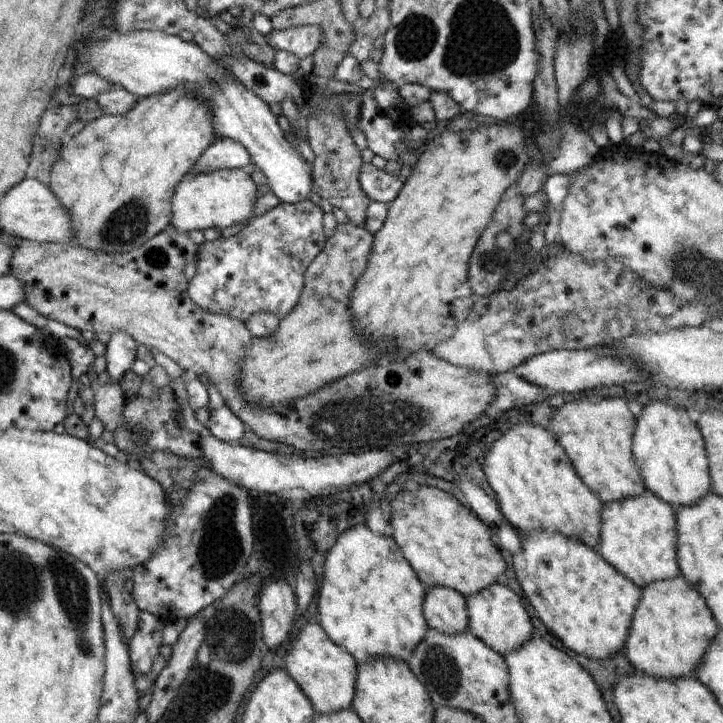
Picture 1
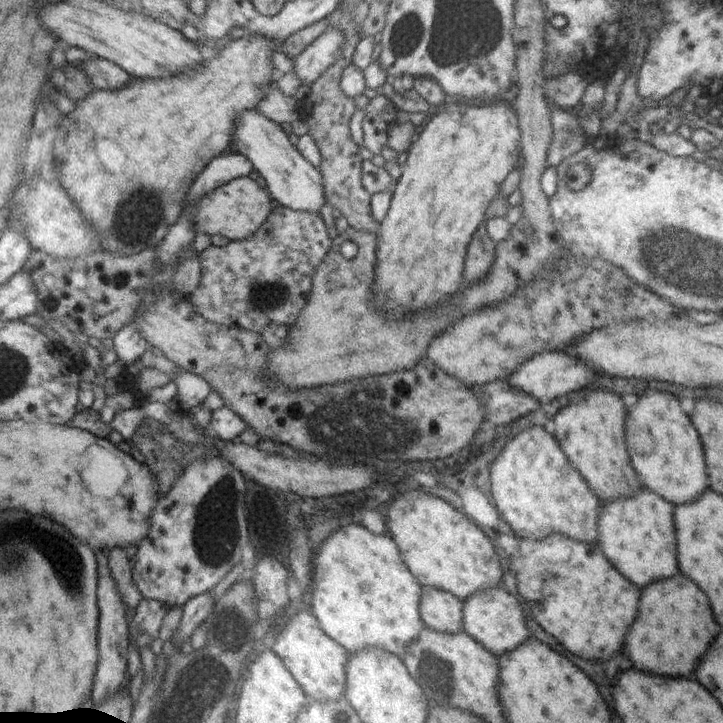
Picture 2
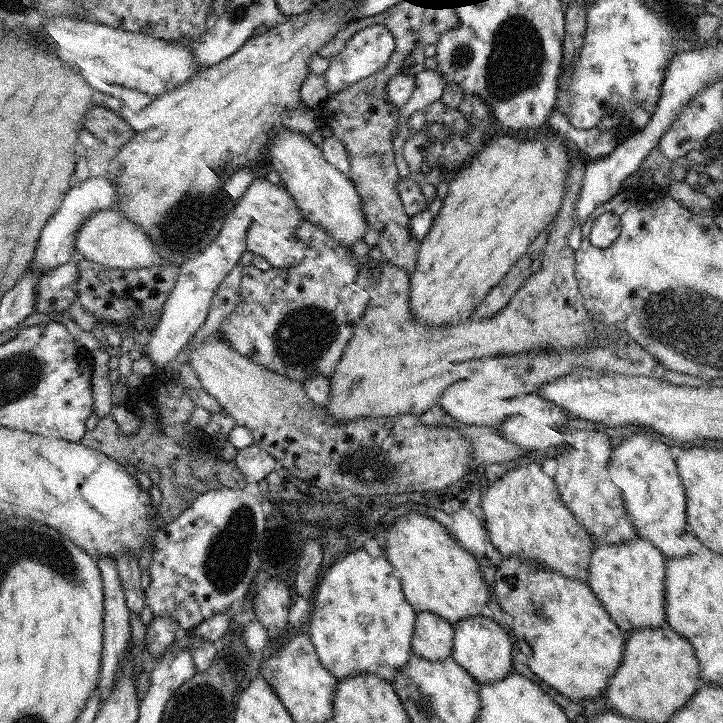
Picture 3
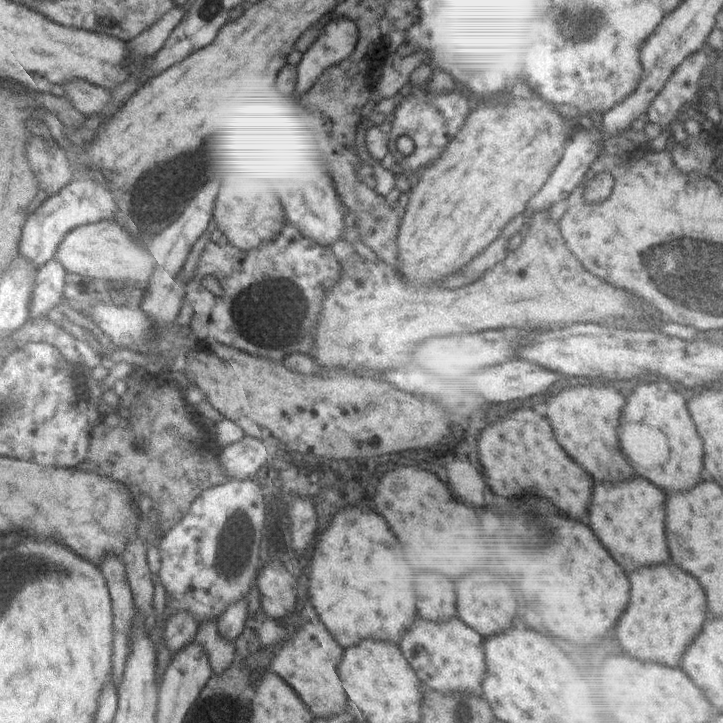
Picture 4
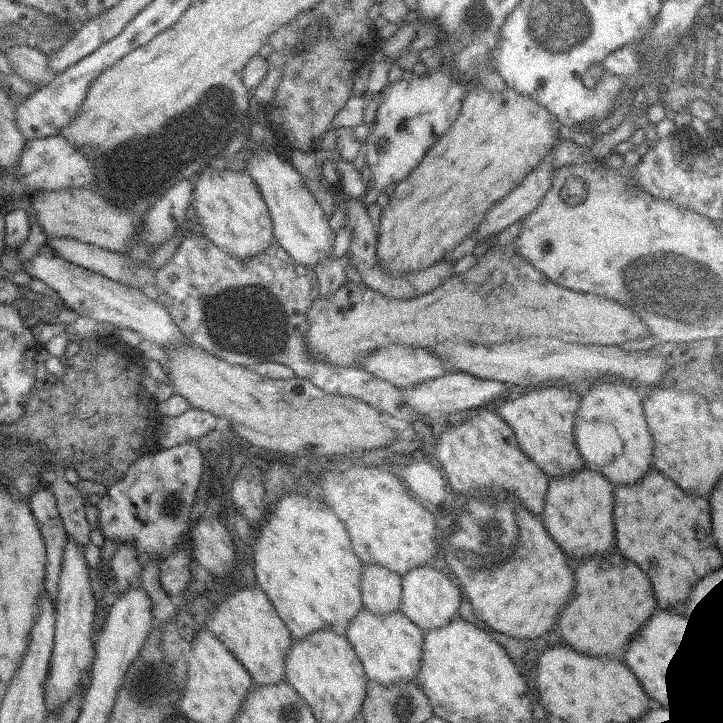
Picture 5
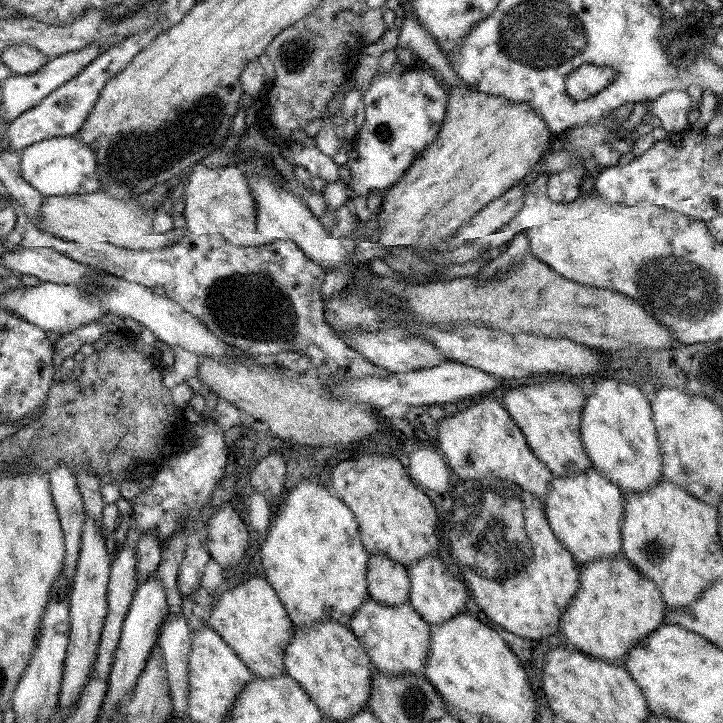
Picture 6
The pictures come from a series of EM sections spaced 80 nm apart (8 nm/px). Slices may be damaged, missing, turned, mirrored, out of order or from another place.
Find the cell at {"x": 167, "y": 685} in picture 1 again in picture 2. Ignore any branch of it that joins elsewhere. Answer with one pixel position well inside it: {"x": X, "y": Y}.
{"x": 197, "y": 609}

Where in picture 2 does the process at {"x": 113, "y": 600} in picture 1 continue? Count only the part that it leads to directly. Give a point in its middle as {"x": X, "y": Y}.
{"x": 122, "y": 575}

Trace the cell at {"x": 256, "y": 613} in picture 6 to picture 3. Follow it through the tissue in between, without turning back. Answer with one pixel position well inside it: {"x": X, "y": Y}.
{"x": 307, "y": 690}

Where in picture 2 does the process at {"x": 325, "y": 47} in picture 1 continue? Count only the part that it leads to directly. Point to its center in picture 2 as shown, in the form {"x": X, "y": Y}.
{"x": 329, "y": 115}

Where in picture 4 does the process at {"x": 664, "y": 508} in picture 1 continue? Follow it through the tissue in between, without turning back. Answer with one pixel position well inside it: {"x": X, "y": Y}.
{"x": 629, "y": 519}

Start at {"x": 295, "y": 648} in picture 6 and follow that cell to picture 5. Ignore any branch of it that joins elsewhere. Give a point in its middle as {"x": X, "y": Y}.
{"x": 324, "y": 669}

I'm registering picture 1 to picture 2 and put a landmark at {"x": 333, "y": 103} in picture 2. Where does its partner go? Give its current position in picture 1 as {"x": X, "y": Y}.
{"x": 330, "y": 91}

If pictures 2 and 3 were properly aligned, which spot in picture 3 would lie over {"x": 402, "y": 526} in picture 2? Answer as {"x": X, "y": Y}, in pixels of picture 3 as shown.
{"x": 404, "y": 557}

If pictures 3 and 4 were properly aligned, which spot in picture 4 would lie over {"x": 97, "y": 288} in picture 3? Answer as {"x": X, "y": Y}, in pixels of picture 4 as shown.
{"x": 77, "y": 299}

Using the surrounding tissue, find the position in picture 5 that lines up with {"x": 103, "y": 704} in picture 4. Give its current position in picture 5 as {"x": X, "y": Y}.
{"x": 42, "y": 650}

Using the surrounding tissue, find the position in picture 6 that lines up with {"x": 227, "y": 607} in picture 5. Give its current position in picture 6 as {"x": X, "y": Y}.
{"x": 237, "y": 608}

